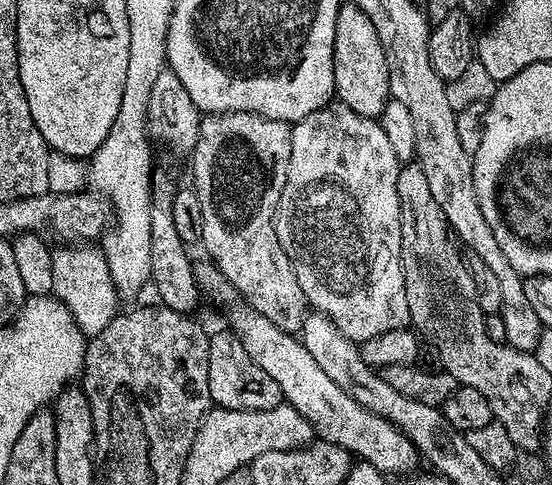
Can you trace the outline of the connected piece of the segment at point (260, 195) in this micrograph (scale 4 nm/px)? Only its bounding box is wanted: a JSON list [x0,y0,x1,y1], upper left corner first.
[190,111,309,333]

